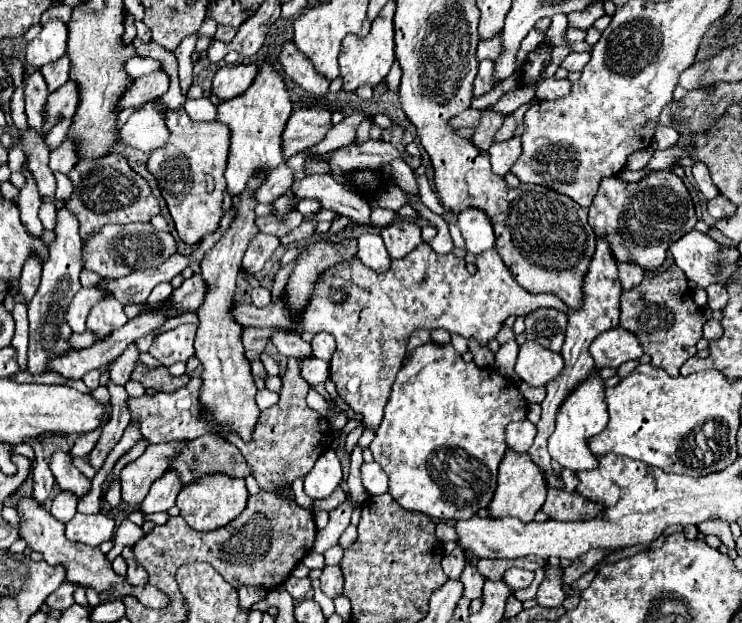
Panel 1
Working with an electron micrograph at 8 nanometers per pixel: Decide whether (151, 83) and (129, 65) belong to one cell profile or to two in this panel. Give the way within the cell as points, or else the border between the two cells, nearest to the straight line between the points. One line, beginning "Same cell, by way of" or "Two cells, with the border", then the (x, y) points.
Two cells, with the border (133, 79), (139, 78), (140, 76), (162, 69)

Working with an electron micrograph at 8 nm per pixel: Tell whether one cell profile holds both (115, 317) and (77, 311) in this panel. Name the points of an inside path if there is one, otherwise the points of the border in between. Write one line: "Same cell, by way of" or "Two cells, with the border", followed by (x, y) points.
Two cells, with the border (87, 329), (87, 317), (89, 316), (91, 309), (95, 307), (95, 305), (99, 303), (101, 299), (104, 299), (104, 296), (110, 294)

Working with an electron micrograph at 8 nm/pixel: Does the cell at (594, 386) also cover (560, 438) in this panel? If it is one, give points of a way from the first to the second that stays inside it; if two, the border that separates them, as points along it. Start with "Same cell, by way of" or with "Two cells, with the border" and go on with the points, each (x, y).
Same cell, by way of (563, 438)

